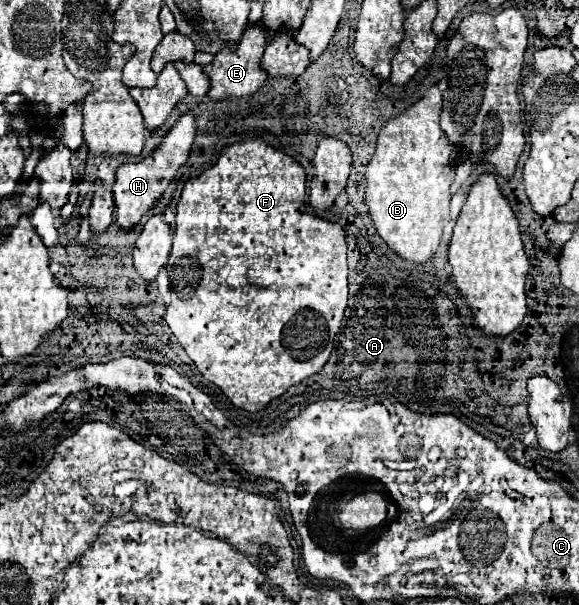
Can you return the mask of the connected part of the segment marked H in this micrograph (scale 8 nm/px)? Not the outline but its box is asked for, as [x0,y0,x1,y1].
[112,111,196,229]

